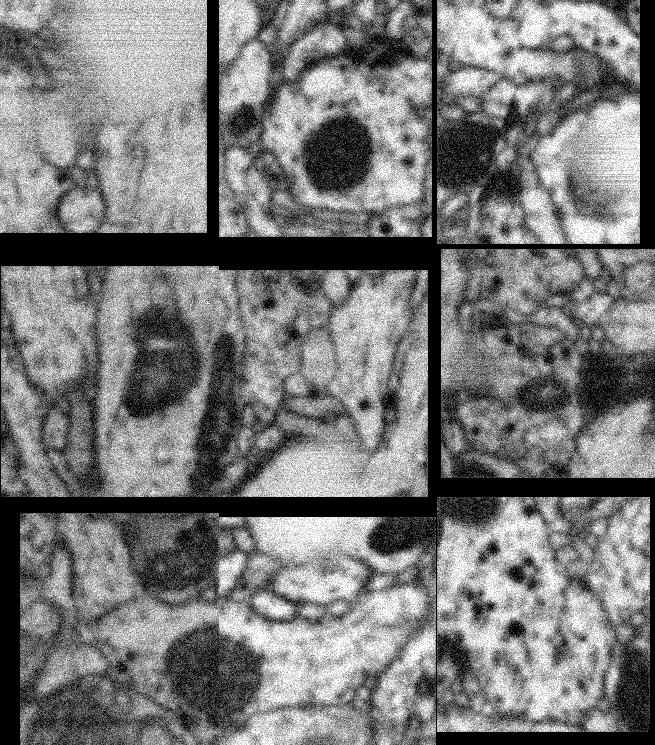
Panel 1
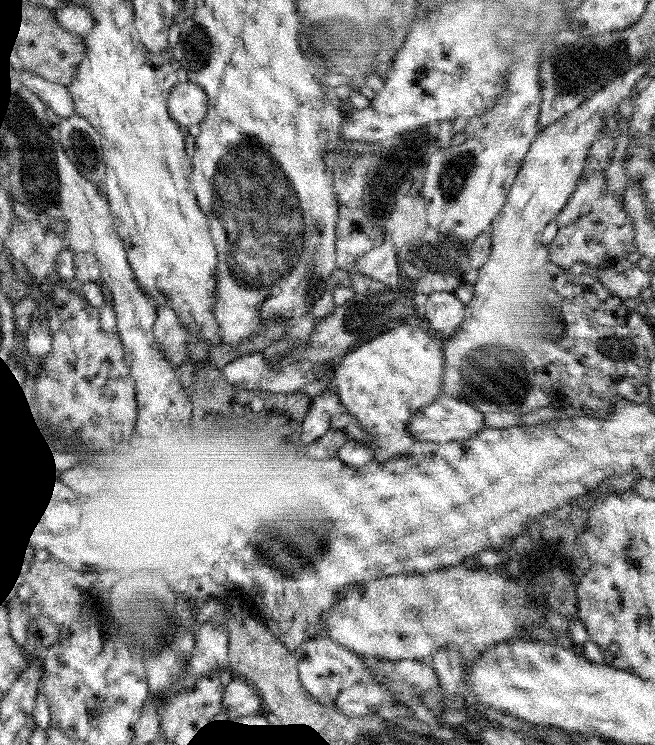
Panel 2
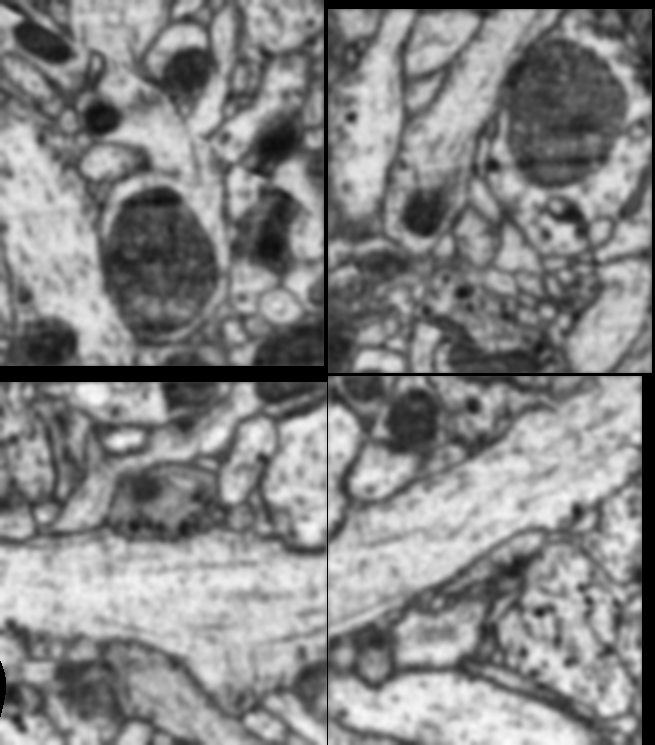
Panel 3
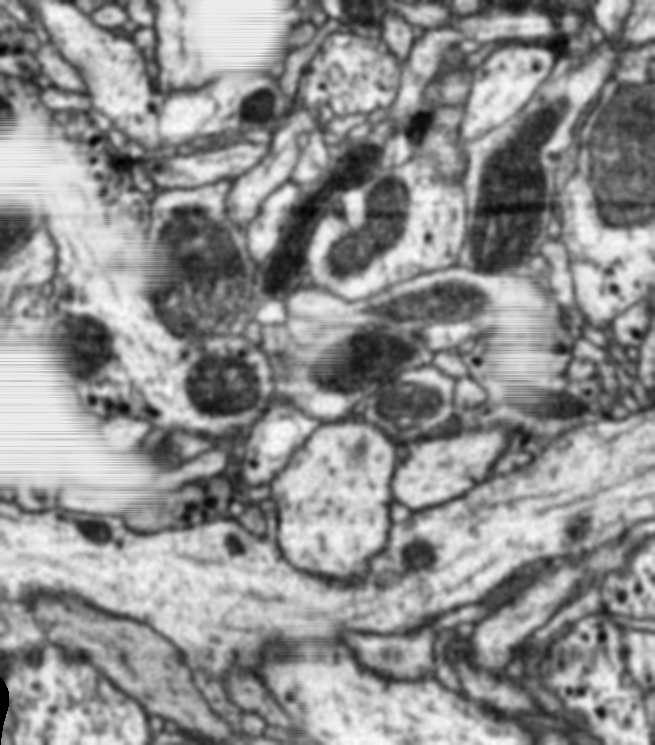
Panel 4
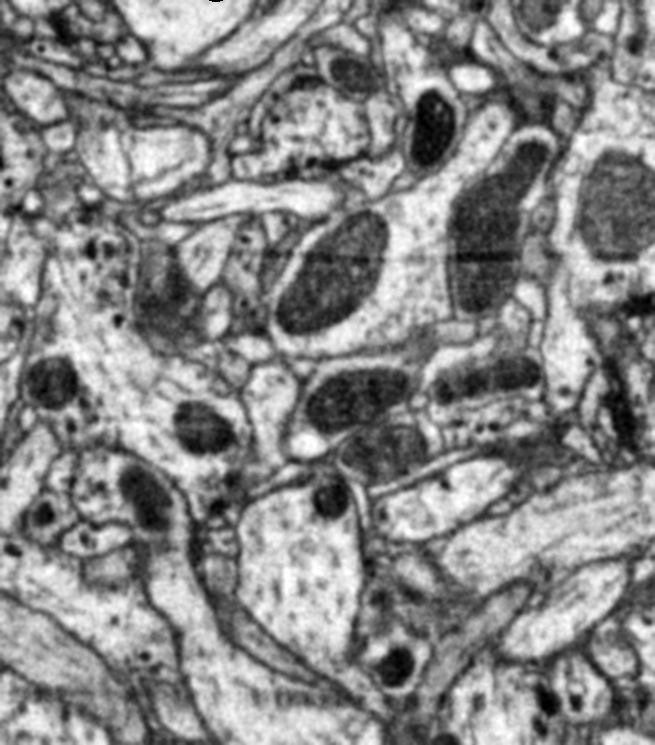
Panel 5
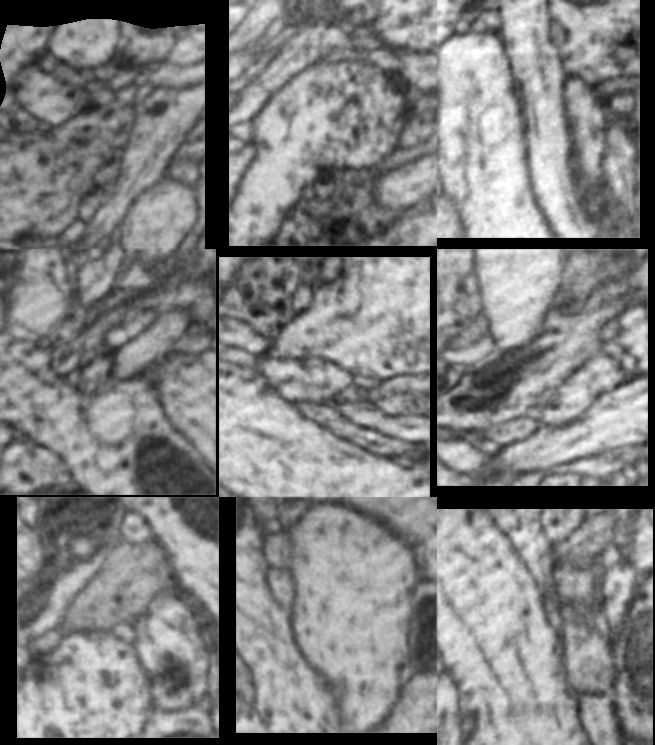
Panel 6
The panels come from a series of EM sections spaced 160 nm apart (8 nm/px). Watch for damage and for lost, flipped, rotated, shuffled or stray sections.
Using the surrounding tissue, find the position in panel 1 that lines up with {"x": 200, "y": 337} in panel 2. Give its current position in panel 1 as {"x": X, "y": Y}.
{"x": 99, "y": 463}

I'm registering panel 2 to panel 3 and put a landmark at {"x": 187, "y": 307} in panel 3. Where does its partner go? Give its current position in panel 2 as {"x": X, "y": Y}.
{"x": 285, "y": 263}

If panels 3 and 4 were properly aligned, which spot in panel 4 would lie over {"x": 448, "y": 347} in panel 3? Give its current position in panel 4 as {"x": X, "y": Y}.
{"x": 476, "y": 358}

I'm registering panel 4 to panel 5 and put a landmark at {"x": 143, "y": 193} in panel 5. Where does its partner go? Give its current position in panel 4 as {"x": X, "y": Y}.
{"x": 168, "y": 158}

